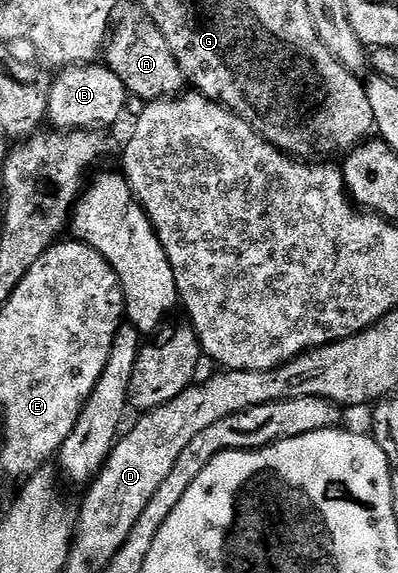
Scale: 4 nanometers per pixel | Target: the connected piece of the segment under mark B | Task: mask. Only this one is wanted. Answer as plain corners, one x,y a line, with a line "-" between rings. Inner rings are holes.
80,65
69,67
58,72
59,75
51,83
51,88
46,88
47,114
46,122
52,128
61,131
81,131
84,129
103,129
106,123
111,123
123,111
123,106
129,102
125,85
121,85
121,77
113,73
106,65

